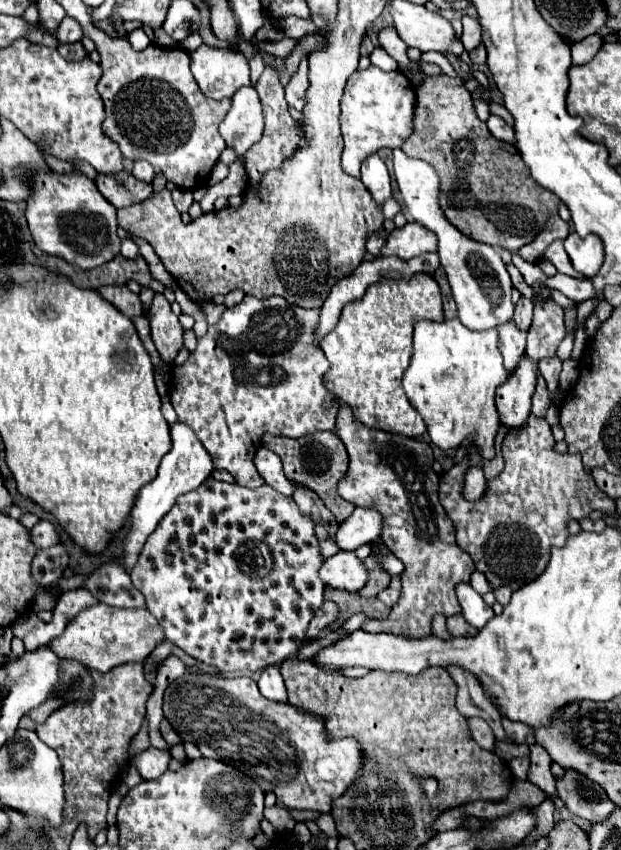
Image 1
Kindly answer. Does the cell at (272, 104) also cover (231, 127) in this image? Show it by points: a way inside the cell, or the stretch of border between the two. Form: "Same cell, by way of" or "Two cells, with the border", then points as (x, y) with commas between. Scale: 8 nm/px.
Two cells, with the border (244, 156), (257, 141), (262, 139), (265, 126), (263, 104), (253, 84)

